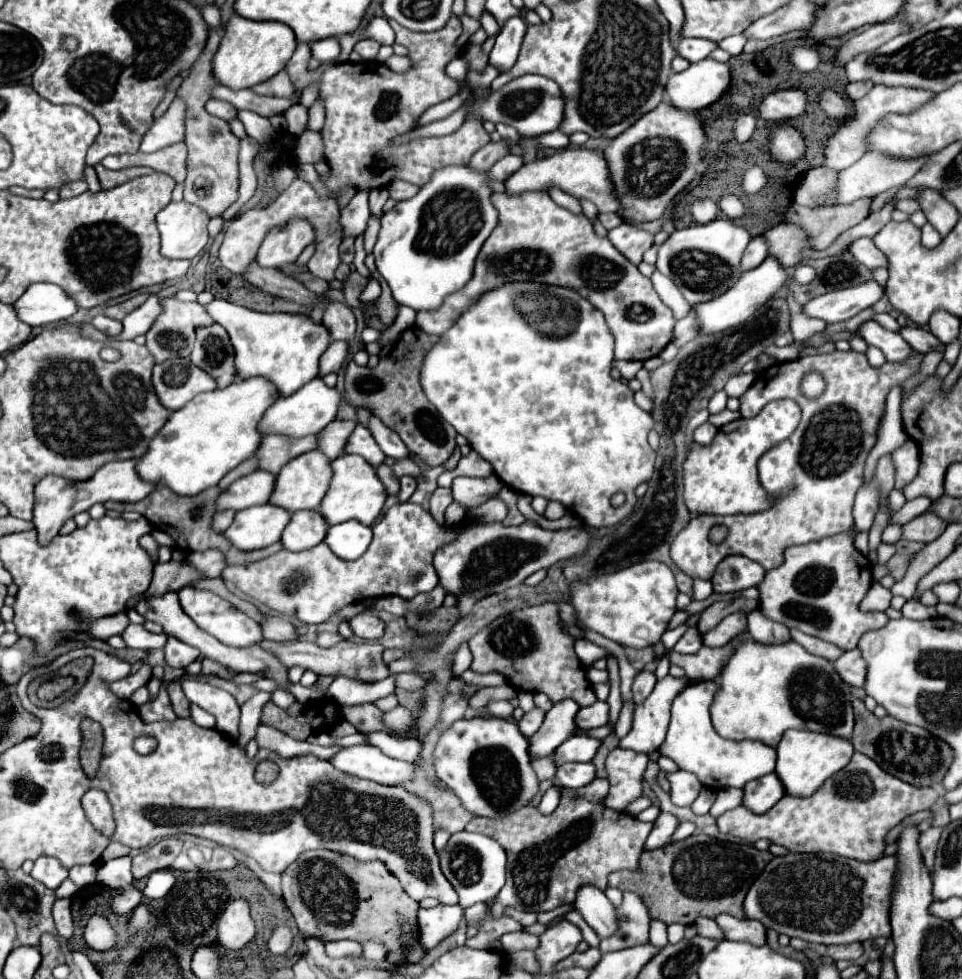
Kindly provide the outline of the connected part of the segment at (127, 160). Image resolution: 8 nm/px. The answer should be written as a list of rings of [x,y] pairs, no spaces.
[[[184,142],[172,144],[154,154],[136,152],[136,154],[110,156],[110,158],[104,158],[102,164],[108,170],[122,170],[122,168],[130,168],[130,166],[150,166],[156,172],[164,172],[164,174],[172,176],[178,184],[182,184],[186,178],[186,144]]]

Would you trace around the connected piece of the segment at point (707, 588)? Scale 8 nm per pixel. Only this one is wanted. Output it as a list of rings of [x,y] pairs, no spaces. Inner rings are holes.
[[[700,578],[693,579],[694,600],[702,601],[707,599],[713,593],[711,581],[701,580]]]

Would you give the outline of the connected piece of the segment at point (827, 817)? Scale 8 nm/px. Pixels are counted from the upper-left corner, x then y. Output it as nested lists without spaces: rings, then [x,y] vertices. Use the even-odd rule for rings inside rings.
[[[856,752],[850,760],[850,764],[846,768],[842,768],[838,774],[834,774],[834,778],[830,778],[830,782],[826,782],[826,786],[822,786],[822,790],[818,790],[818,794],[814,794],[812,798],[790,798],[784,796],[782,800],[778,800],[776,806],[772,806],[766,814],[754,814],[742,806],[724,812],[718,818],[718,828],[724,834],[732,834],[738,838],[744,838],[748,842],[756,842],[760,838],[768,838],[774,844],[786,846],[790,852],[808,852],[808,854],[818,854],[818,852],[832,852],[844,858],[854,858],[854,860],[862,860],[862,862],[870,862],[870,860],[878,860],[882,856],[884,850],[884,836],[888,834],[890,828],[898,826],[906,816],[920,812],[920,810],[928,810],[938,798],[938,790],[924,786],[912,786],[908,782],[902,782],[898,778],[894,778],[892,774],[884,772],[874,760],[870,760],[868,756]]]

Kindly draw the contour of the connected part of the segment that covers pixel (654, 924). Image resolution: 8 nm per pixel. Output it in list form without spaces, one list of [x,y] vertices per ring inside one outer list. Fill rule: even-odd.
[[[658,920],[650,922],[650,944],[658,946],[658,948],[668,944],[668,940],[666,940],[666,924],[664,922],[658,922]]]

